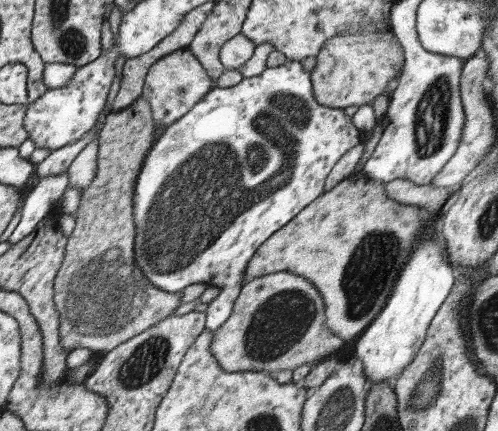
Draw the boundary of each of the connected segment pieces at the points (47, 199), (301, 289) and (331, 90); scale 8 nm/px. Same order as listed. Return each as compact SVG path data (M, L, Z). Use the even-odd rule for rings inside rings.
M68 171L42 177L35 188L28 192L21 207L20 222L5 242L14 244L26 238L38 226L38 222L57 204L68 189L68 182L70 182Z
M280 271L260 275L244 283L232 315L213 333L211 352L220 367L228 372L260 371L273 375L280 370L311 366L338 354L344 339L337 337L326 325L325 305L312 282L300 275Z
M364 25L356 33L338 33L328 39L316 56L316 64L310 72L313 95L324 106L333 110L347 106L371 104L386 92L403 71L404 49L393 31L378 31L376 25Z

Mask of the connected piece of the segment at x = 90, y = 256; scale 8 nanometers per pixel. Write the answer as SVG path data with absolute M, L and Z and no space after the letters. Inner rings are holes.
M142 96L120 112L109 112L98 134L97 171L94 181L81 191L80 205L76 209L76 226L67 237L62 266L54 279L53 302L59 313L59 331L66 356L78 347L106 354L120 343L145 332L158 322L171 316L180 306L183 294L166 292L152 285L135 261L134 241L134 187L150 147L165 132L167 126L154 122L148 100Z

